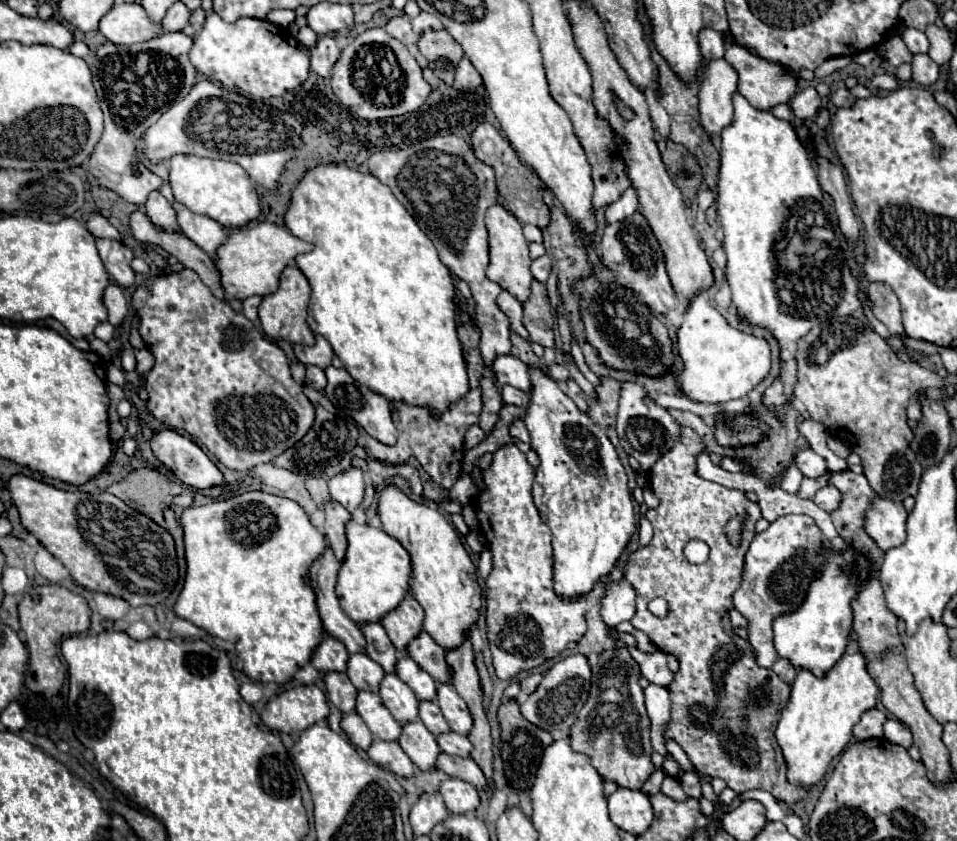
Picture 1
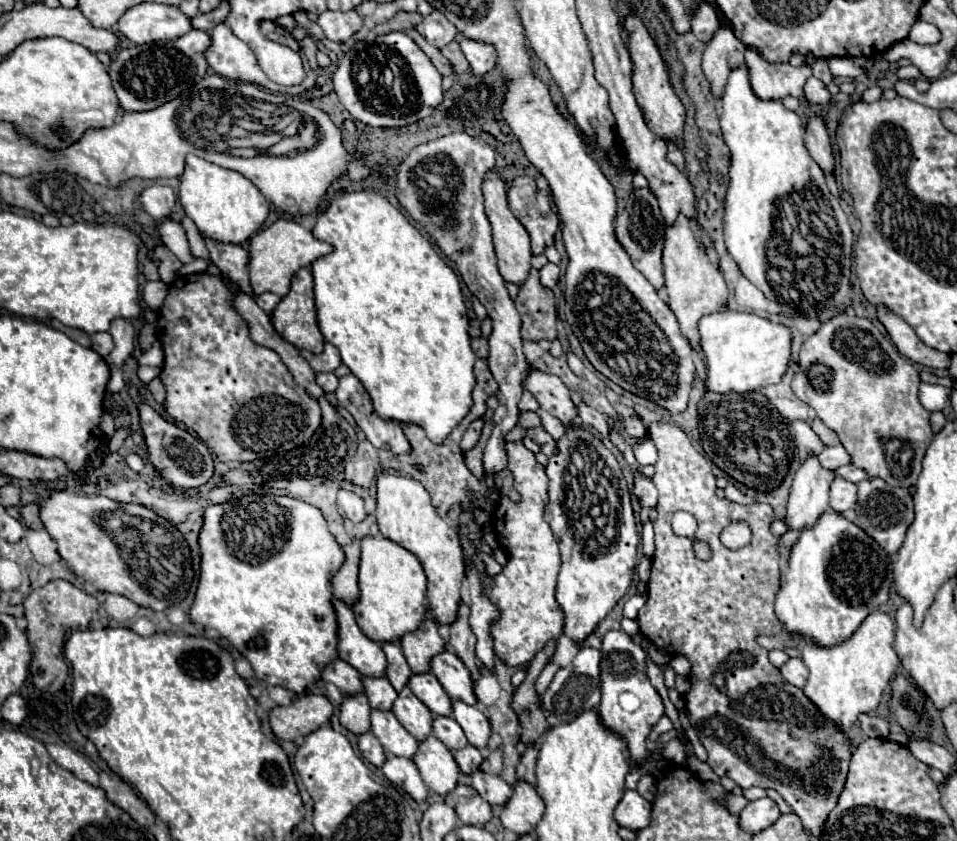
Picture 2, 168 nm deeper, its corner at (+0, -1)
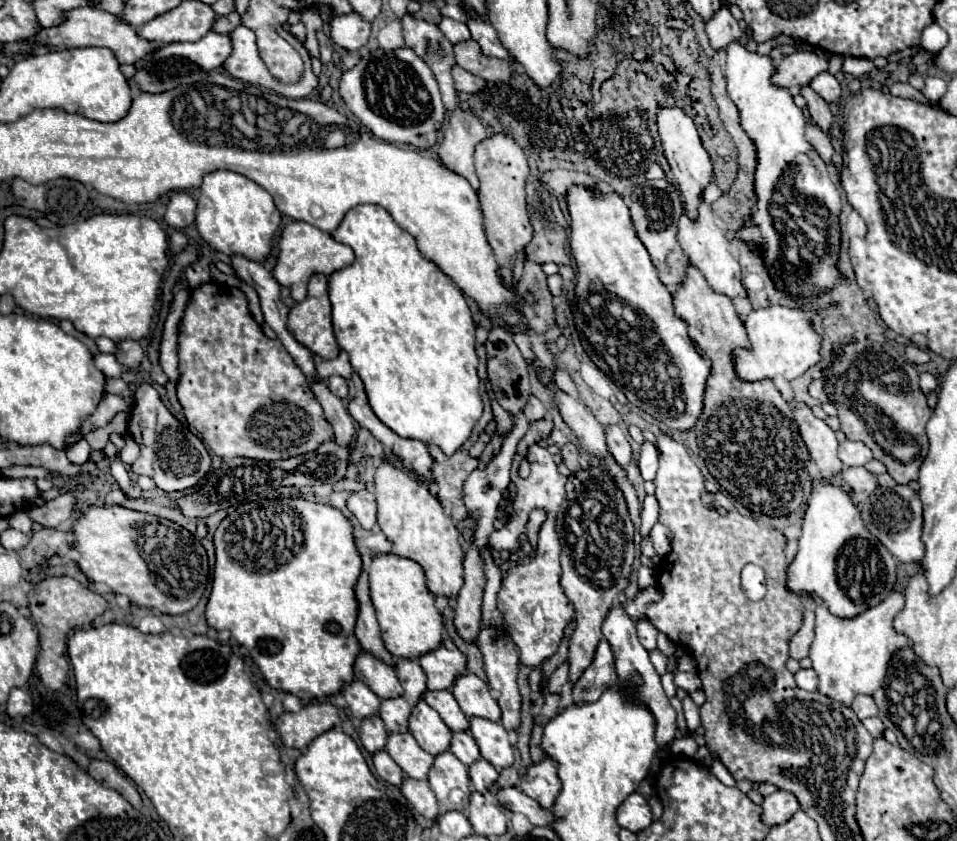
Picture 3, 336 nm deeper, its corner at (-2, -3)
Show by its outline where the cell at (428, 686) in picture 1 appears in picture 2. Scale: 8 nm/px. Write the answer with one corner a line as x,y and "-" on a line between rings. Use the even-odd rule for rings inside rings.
413,674
409,684
411,692
437,716
451,716
451,698
439,684
439,680
429,674

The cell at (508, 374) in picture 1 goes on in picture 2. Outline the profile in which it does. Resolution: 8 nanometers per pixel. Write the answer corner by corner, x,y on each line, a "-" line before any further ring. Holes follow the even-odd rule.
531,370
529,378
525,380
525,388
529,388
541,408
557,416
563,424
571,426
575,422
577,406
569,396
569,388
557,376
545,374
541,370

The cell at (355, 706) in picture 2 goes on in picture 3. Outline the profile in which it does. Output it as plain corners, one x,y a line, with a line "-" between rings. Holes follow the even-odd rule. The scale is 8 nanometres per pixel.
377,714
363,718
357,728
357,734
359,734
363,746
367,748
367,752
371,752
371,754
383,750
385,740
387,740
387,730
383,726
383,720

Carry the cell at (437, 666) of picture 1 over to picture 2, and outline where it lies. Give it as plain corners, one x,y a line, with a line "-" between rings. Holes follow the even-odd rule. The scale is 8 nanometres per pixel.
443,652
431,660
431,672
437,676
449,698
461,698
461,702
469,702
469,706
479,704
473,688
471,674
467,666
451,652

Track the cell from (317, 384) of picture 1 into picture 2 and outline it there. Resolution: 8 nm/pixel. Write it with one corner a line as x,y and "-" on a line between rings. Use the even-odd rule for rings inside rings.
317,374
317,384
325,392
335,392
337,386
339,386
339,378
335,374

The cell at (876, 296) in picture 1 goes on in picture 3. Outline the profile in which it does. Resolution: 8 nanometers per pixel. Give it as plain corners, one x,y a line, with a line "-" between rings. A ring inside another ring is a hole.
907,344
907,346
905,346
905,356
907,356
911,362
915,362
915,364
925,364
925,362
929,362
929,352
927,352
927,350
921,350
921,348
913,346
913,344

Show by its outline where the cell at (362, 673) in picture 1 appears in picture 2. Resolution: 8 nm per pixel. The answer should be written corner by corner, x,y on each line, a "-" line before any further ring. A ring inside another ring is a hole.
363,676
363,686
365,686
365,694
371,702
371,708
391,710
393,702
397,698
397,692
387,678
365,678

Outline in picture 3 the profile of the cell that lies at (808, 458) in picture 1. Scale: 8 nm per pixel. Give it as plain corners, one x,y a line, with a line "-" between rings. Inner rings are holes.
845,440
843,444
839,444
837,456
839,456
839,460
845,466
863,466
865,462
869,462
873,458
871,456
871,450
865,444
849,442
849,440

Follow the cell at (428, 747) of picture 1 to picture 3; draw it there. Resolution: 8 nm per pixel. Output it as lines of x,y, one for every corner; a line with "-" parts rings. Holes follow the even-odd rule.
449,750
435,756
429,770
429,784
443,810
465,810
469,800
467,766

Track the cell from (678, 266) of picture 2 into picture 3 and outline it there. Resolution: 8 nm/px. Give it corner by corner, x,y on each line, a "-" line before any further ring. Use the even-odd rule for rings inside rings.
687,264
685,278
673,294
675,314
687,324
689,338
711,360
703,412
695,424
699,454
723,490
753,512
785,516
803,500
807,448
793,420
793,410
771,380
743,382
731,368
731,348
747,344
747,334
733,302
715,292
699,268

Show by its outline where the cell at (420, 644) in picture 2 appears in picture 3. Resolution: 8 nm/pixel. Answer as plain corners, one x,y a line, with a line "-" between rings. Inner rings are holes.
451,640
441,644
437,650
431,650
419,656
419,664
427,674
427,688
429,690
447,690
453,686
457,674
463,674
465,656
455,648

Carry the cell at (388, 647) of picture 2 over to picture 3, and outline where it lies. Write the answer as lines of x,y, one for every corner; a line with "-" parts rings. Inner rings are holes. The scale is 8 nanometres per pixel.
399,658
395,662
395,672
403,686
403,698
409,704
415,704
415,700
419,700
427,688
425,672
421,670
421,666
415,660
409,660
409,658

